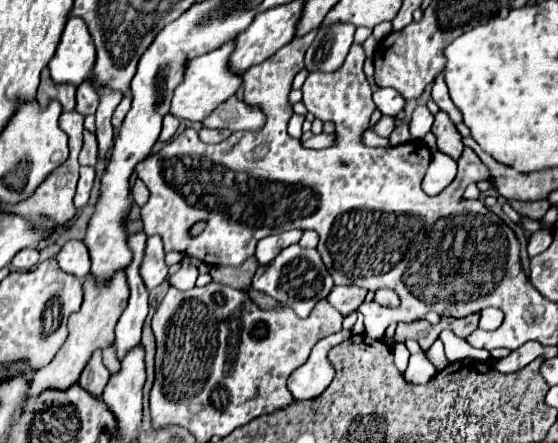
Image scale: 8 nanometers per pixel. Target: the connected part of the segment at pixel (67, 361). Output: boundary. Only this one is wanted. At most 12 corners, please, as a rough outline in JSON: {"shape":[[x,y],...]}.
{"shape":[[125,273],[87,275],[67,341],[31,377],[27,397],[69,389],[93,351],[113,343],[129,299]]}

